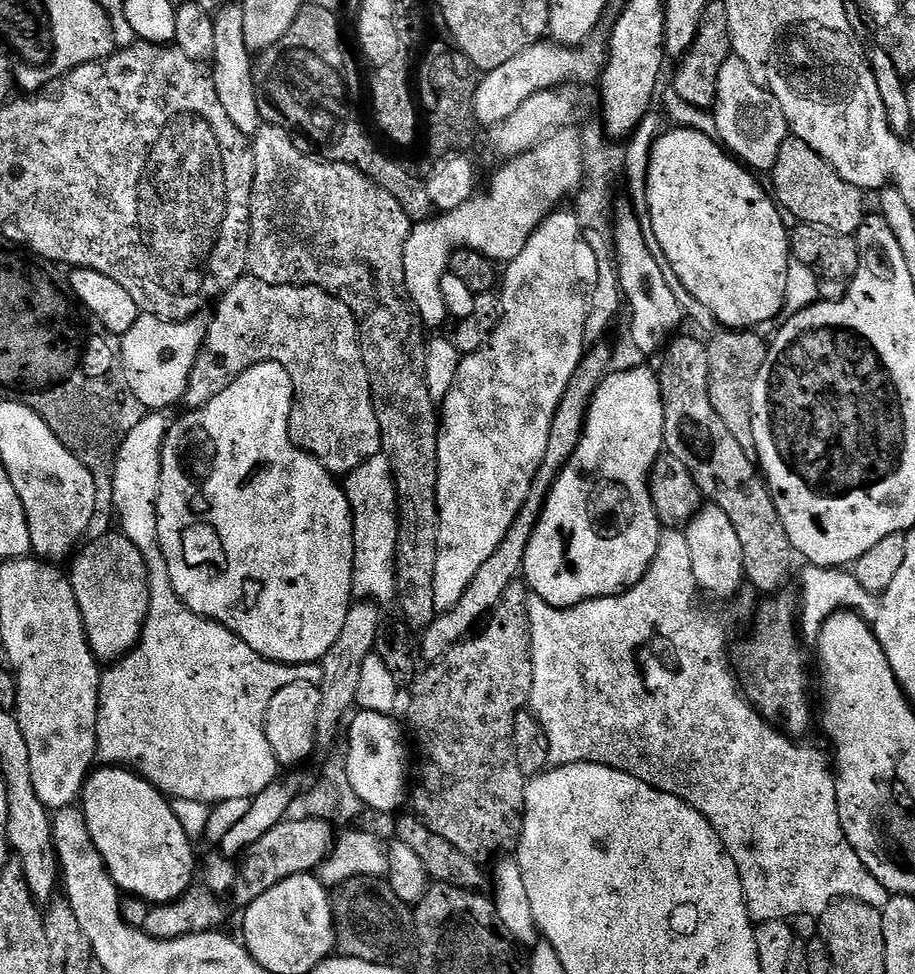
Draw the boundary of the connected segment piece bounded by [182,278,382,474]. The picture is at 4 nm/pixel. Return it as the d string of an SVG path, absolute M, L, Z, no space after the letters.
M253 278L237 281L215 305L212 325L189 375L183 403L188 403L195 410L206 408L243 372L267 360L278 362L292 376L295 403L292 405L292 415L288 417L288 435L297 448L304 449L333 474L351 474L367 460L381 455L378 418L372 405L371 386L360 351L356 317L336 296L320 288L267 285Z

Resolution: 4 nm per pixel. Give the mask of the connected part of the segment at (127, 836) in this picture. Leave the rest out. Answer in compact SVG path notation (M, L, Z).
M100 766L87 777L83 784L82 811L84 821L92 835L98 854L102 854L108 873L112 876L117 889L121 893L129 892L140 900L149 900L152 906L171 904L179 900L185 892L193 887L192 871L198 868L198 856L192 853L193 841L188 839L186 830L182 830L182 822L174 814L171 803L164 793L143 777L119 766Z

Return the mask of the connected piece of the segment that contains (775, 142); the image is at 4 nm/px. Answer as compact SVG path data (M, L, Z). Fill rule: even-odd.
M735 54L728 57L718 72L715 112L715 135L719 143L749 169L757 173L771 173L782 146L790 138L790 129L780 103L753 78L746 62L742 62Z

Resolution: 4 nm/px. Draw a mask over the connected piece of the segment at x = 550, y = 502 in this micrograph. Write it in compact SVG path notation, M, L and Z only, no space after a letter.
M639 366L627 370L616 370L605 376L592 396L580 442L572 442L572 444L562 442L560 444L560 466L557 478L548 492L548 497L544 502L544 509L540 511L540 521L536 523L536 528L532 531L532 537L527 550L524 551L522 561L522 576L530 589L531 595L535 599L543 600L545 604L549 604L552 608L573 608L587 600L597 600L603 596L618 596L621 592L638 583L648 565L653 563L655 556L652 555L656 552L657 525L651 519L649 519L650 521L643 520L636 513L635 506L628 504L636 496L635 490L632 489L632 480L628 476L640 476L643 472L645 475L652 465L657 463L658 456L656 456L656 448L652 445L652 440L660 442L663 438L663 398L660 395L660 382L653 373L651 376L645 368Z

